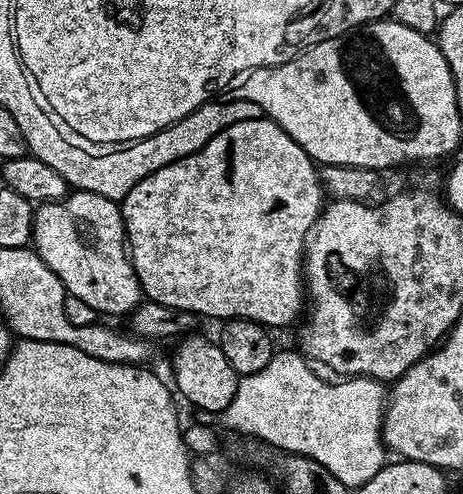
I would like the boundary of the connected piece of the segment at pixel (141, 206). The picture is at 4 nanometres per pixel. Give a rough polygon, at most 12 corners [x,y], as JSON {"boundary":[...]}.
{"boundary":[[266,117],[121,200],[150,302],[304,314],[319,167]]}

